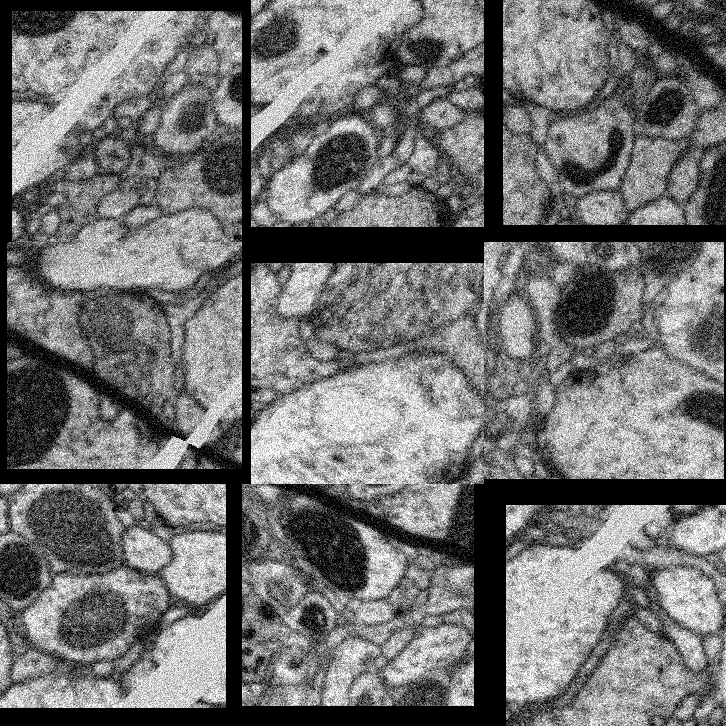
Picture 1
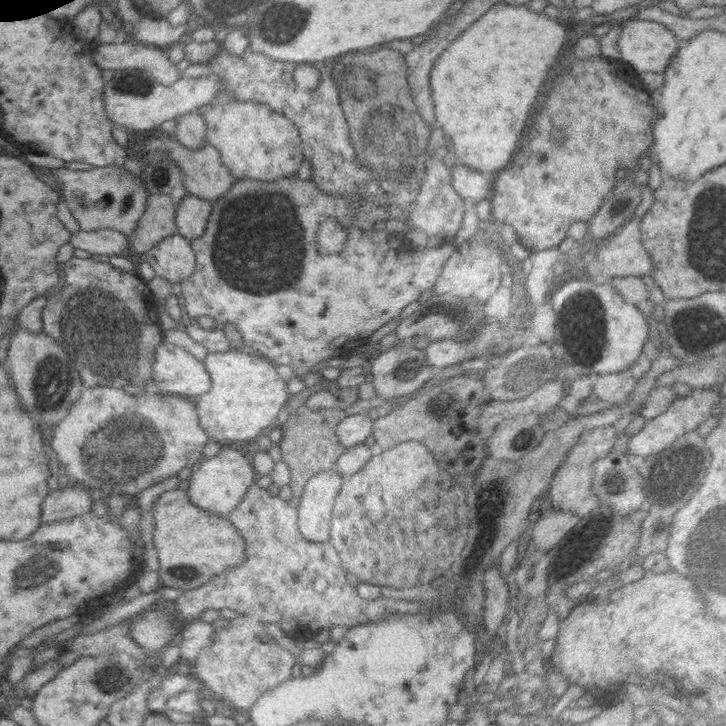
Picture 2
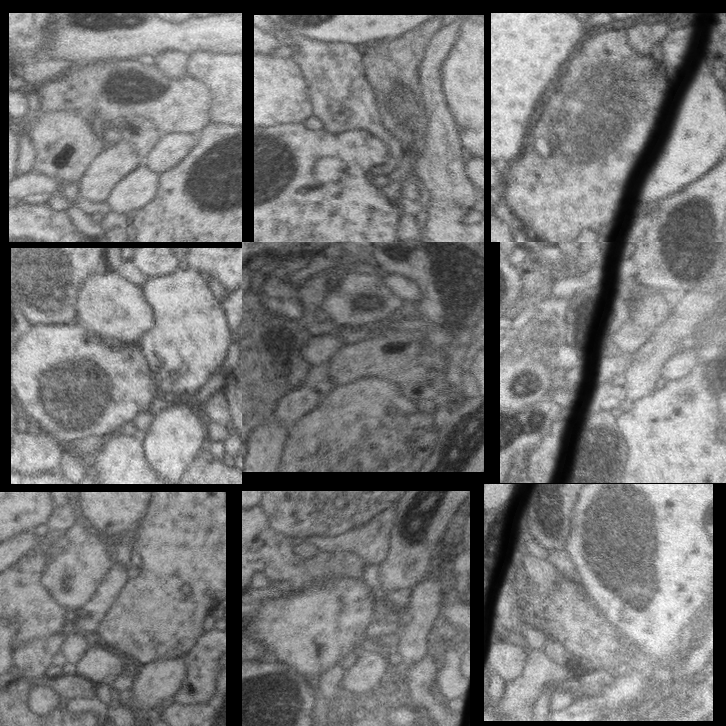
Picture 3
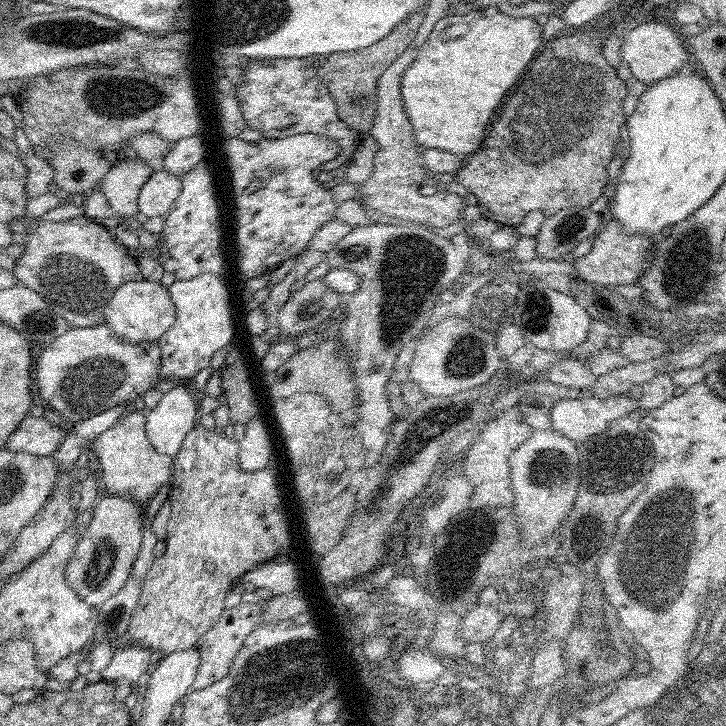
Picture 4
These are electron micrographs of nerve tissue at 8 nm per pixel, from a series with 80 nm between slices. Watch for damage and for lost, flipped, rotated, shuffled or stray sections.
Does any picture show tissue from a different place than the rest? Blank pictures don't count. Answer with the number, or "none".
none

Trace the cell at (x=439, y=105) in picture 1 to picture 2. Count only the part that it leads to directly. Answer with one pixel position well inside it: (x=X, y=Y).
(x=197, y=634)

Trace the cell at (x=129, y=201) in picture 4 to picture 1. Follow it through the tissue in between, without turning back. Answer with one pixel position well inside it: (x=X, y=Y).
(x=647, y=178)

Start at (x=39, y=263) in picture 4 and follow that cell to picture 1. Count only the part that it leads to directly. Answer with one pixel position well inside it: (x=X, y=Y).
(x=68, y=507)

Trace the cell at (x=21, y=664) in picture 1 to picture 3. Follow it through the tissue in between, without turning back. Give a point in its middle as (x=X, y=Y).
(x=30, y=455)

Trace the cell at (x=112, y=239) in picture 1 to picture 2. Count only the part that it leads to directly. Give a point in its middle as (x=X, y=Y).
(x=316, y=505)

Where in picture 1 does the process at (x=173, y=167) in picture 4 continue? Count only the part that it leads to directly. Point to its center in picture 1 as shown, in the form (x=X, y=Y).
(x=683, y=181)

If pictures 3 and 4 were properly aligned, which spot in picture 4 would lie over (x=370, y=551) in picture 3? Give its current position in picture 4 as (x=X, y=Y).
(x=321, y=539)

